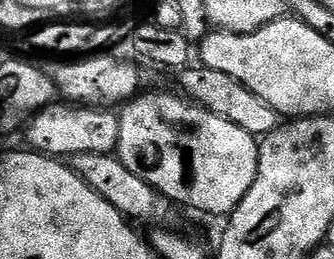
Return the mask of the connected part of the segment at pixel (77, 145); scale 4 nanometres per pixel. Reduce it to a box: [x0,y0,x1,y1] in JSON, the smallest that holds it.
[27,102,119,158]

